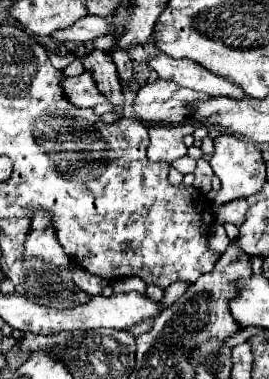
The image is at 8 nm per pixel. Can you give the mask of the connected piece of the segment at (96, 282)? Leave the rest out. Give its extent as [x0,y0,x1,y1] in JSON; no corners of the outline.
[73,269,109,295]

